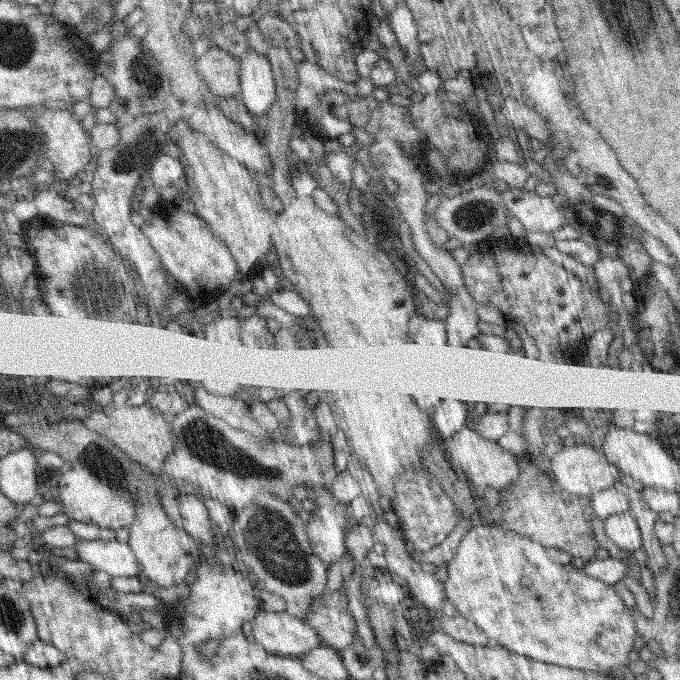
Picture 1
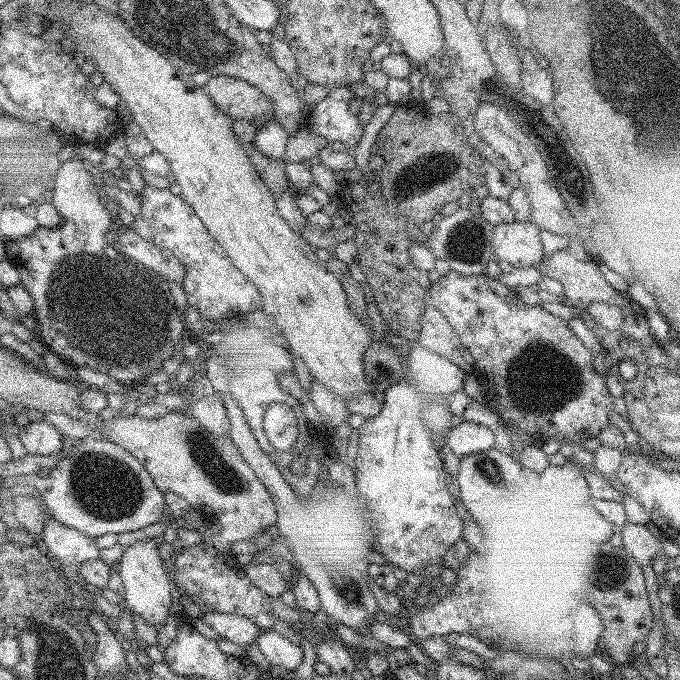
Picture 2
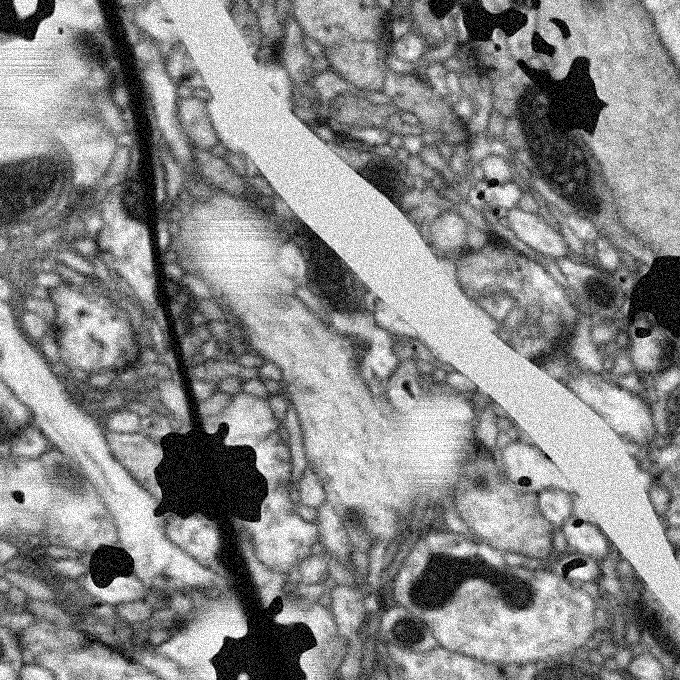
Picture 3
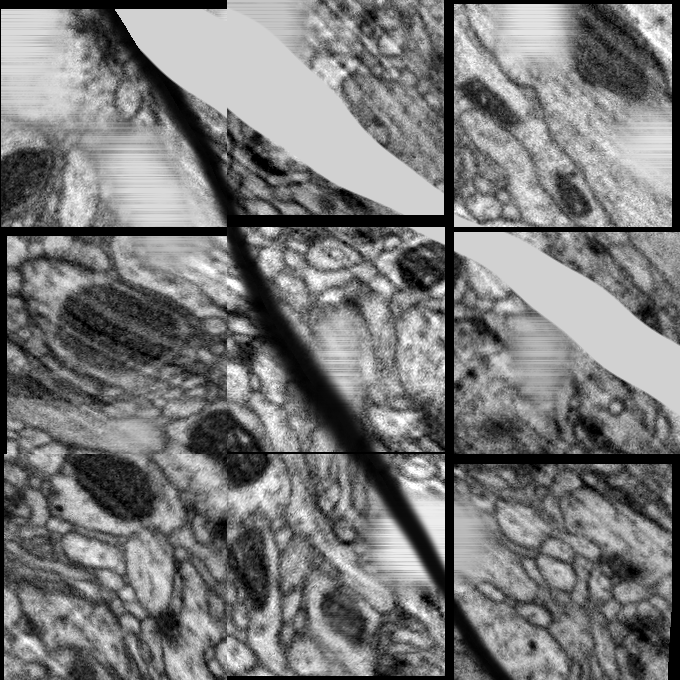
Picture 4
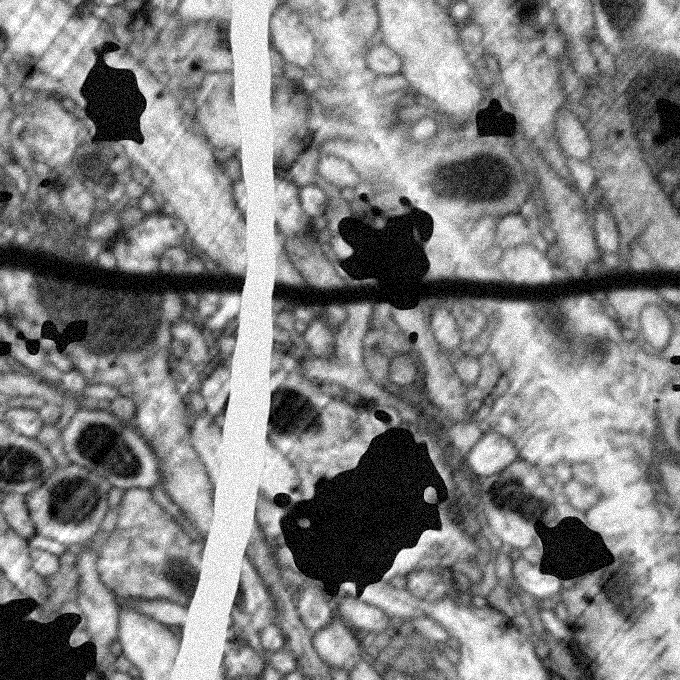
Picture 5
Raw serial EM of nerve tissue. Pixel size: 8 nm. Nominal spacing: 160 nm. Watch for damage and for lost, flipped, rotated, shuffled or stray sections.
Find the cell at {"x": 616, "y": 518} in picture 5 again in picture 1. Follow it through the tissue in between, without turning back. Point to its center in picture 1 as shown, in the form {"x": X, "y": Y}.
{"x": 622, "y": 529}

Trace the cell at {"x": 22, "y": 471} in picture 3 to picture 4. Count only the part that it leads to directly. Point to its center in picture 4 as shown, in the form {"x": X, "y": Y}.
{"x": 48, "y": 454}

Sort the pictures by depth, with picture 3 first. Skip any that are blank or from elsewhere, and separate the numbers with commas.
3, 1, 4, 2, 5

